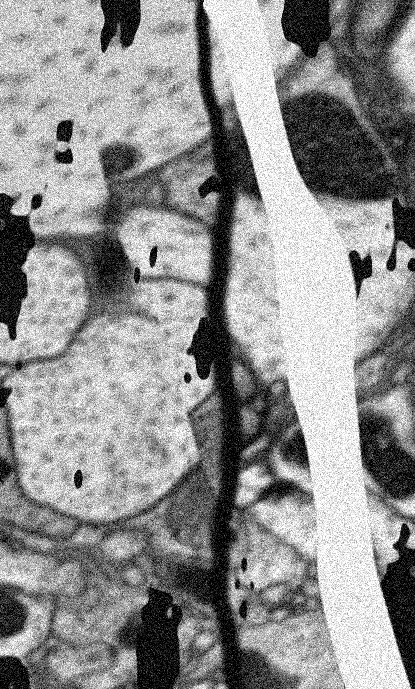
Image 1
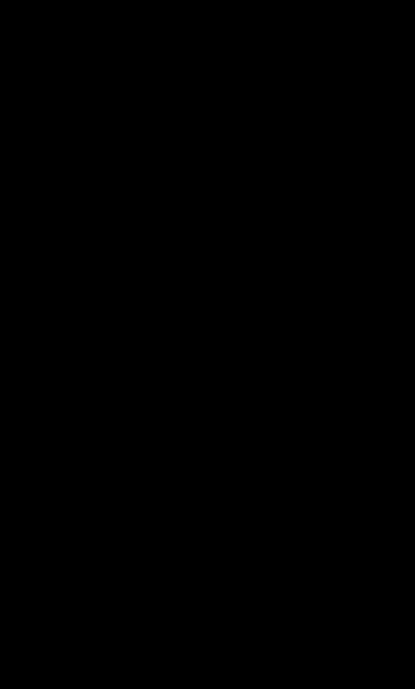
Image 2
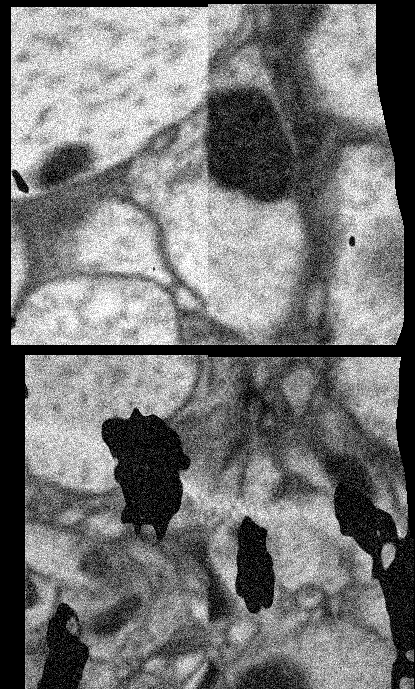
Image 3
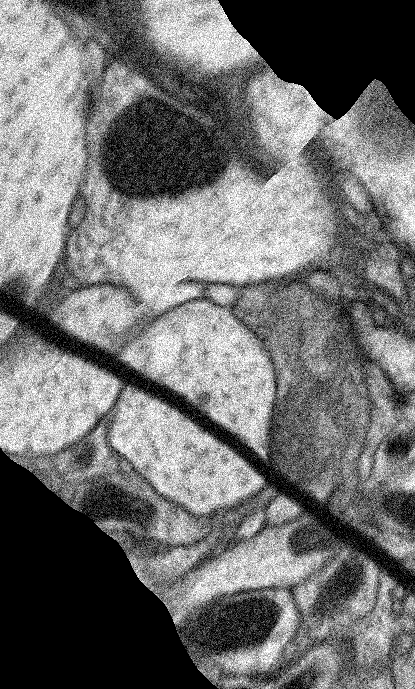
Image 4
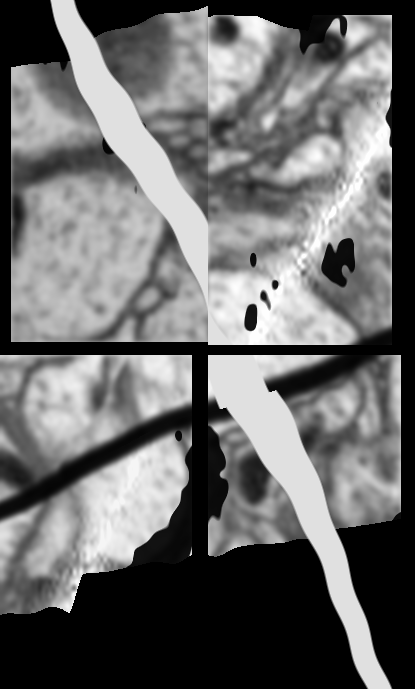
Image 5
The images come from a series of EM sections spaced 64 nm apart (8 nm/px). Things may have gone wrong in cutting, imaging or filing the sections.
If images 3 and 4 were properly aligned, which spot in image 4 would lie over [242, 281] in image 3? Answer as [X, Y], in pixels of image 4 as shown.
[282, 225]

